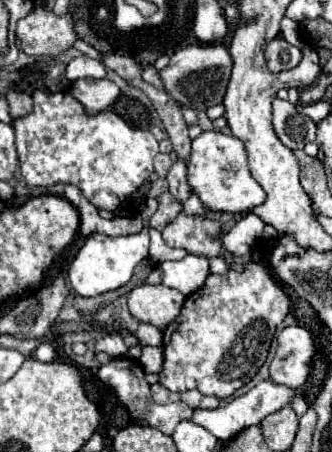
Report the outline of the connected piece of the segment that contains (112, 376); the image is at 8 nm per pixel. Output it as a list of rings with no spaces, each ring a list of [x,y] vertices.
[[[113,358],[109,364],[101,366],[99,372],[97,372],[99,380],[103,384],[107,384],[109,388],[115,390],[117,398],[129,408],[129,414],[133,420],[141,422],[141,424],[147,424],[147,426],[153,426],[157,430],[161,430],[163,434],[173,434],[175,426],[183,420],[189,420],[193,410],[185,404],[185,402],[173,402],[173,404],[155,404],[151,400],[151,394],[149,394],[149,384],[145,380],[145,372],[141,368],[139,362],[135,360],[129,360],[129,358]]]

